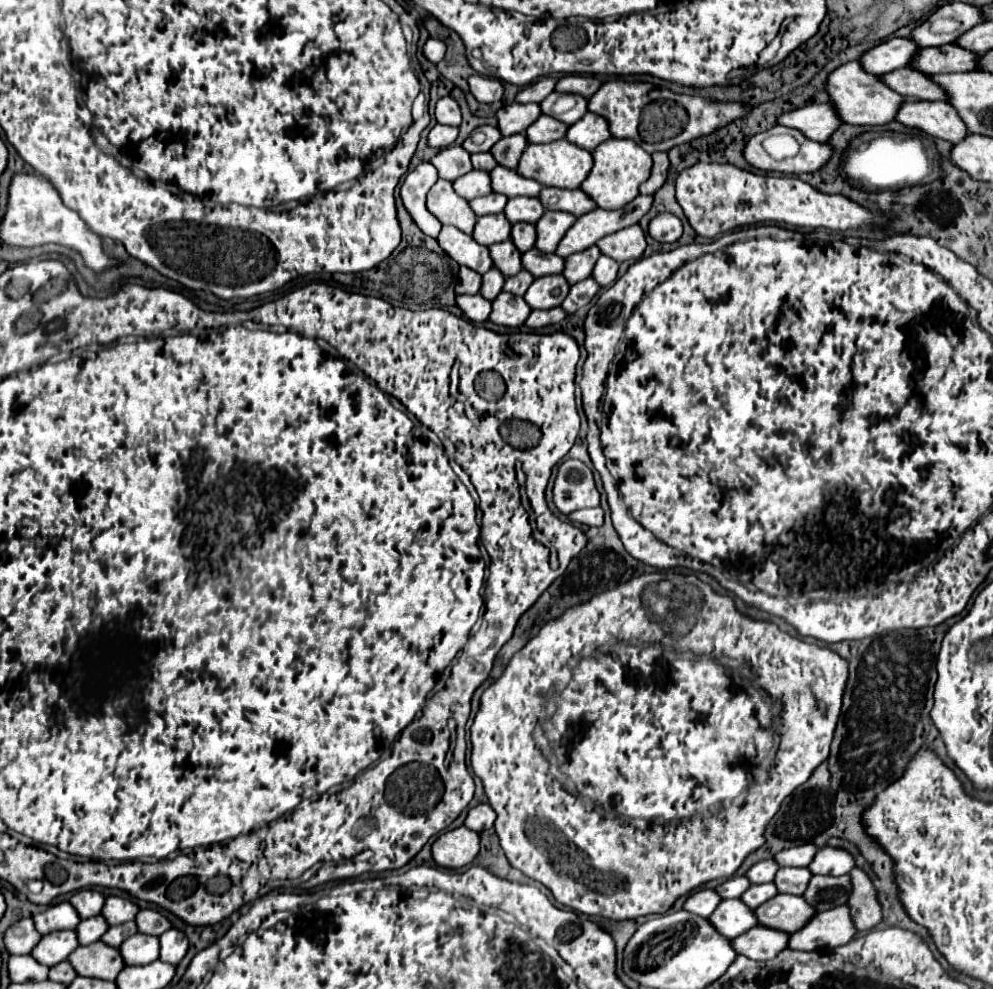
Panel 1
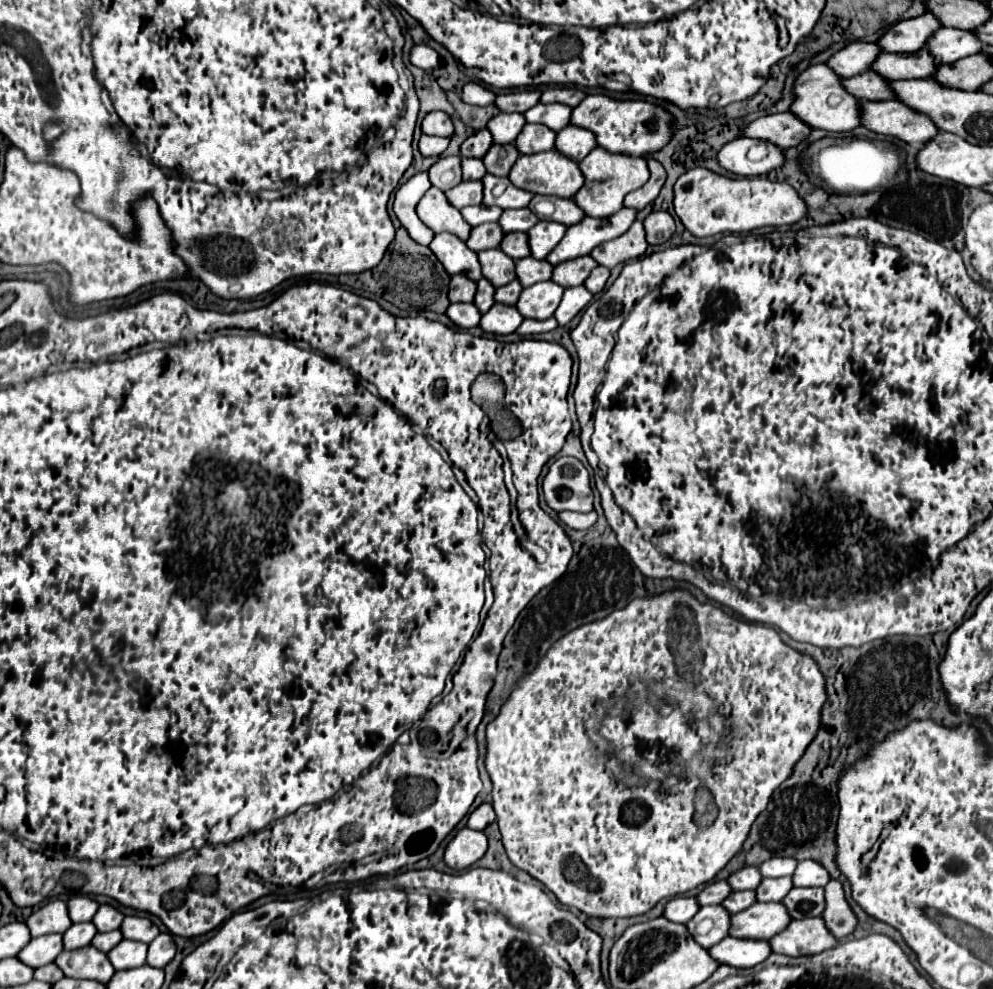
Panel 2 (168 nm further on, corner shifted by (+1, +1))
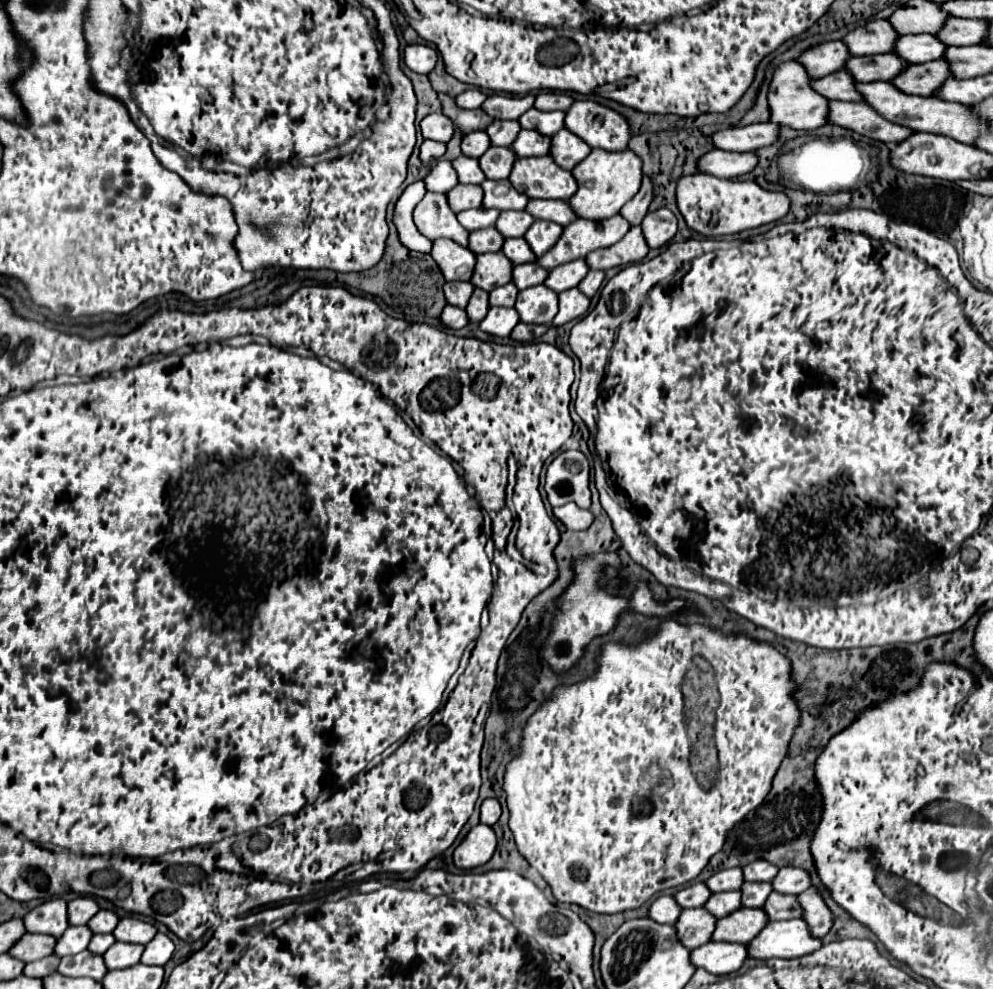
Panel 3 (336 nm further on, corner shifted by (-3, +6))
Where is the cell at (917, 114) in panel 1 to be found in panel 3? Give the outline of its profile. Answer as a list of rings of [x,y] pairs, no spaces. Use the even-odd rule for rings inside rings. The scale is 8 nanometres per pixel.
[[[833,101],[831,103],[831,123],[837,123],[841,127],[853,129],[861,135],[867,135],[871,139],[883,141],[887,145],[901,143],[915,131],[909,127],[903,127],[899,123],[891,123],[885,117],[881,117],[871,105],[867,103],[847,103],[847,101]]]

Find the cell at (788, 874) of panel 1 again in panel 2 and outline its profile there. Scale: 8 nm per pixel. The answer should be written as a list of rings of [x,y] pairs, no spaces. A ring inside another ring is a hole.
[[[763,878],[755,890],[757,902],[779,902],[793,888],[791,878]]]

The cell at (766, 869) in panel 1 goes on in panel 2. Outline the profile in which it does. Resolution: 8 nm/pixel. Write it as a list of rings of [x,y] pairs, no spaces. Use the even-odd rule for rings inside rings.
[[[755,866],[741,868],[727,878],[727,884],[731,884],[731,890],[755,890],[759,882],[761,882],[761,874]]]

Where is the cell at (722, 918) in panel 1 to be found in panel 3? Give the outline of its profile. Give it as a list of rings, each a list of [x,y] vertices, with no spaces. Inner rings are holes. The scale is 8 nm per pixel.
[[[705,907],[683,909],[683,915],[675,923],[675,927],[679,929],[679,939],[683,939],[683,945],[691,949],[697,949],[711,941],[715,925],[717,917],[711,915]]]

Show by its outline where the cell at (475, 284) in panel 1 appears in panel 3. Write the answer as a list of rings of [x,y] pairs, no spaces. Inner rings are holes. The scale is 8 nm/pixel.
[[[449,281],[449,283],[445,283],[443,289],[445,289],[447,303],[457,305],[457,307],[467,307],[475,287],[471,287],[469,281]]]

